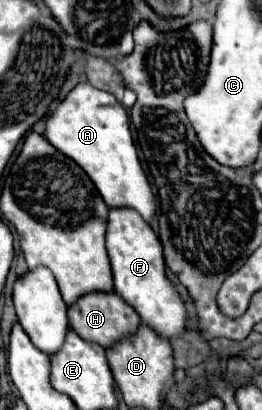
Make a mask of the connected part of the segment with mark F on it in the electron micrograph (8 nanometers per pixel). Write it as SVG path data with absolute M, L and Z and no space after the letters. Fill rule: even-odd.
M110 208L106 226L106 250L112 264L114 292L120 294L142 318L142 324L154 332L170 338L180 336L186 324L186 310L182 298L172 288L164 272L162 244L150 224L132 208Z

